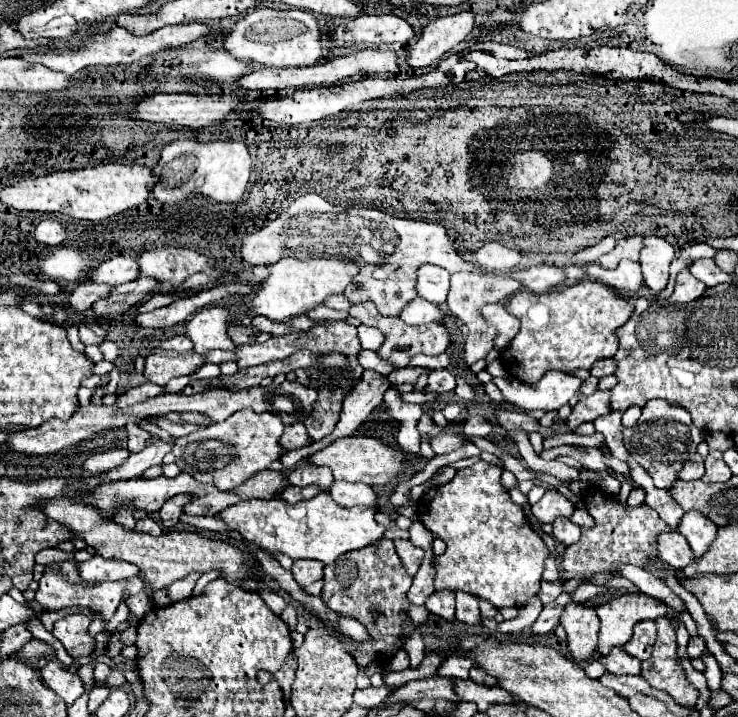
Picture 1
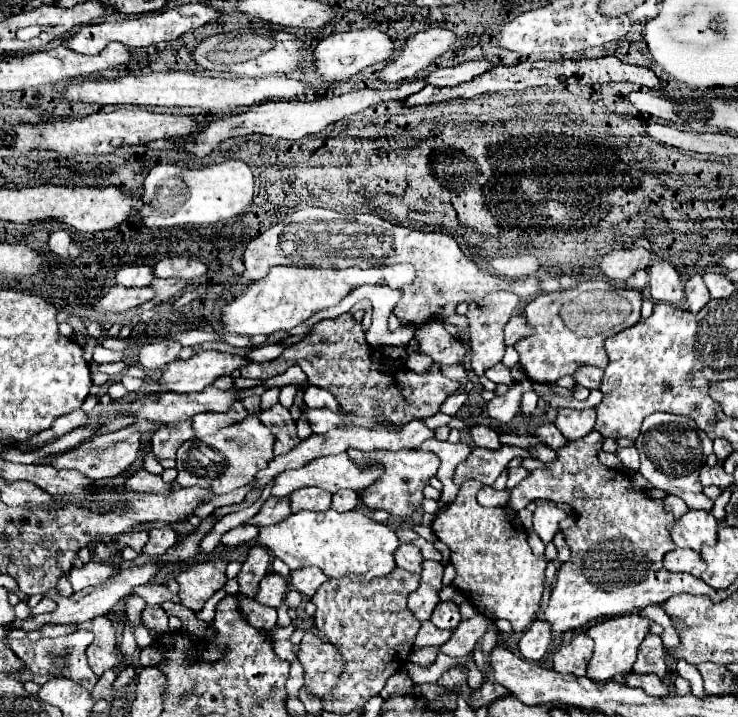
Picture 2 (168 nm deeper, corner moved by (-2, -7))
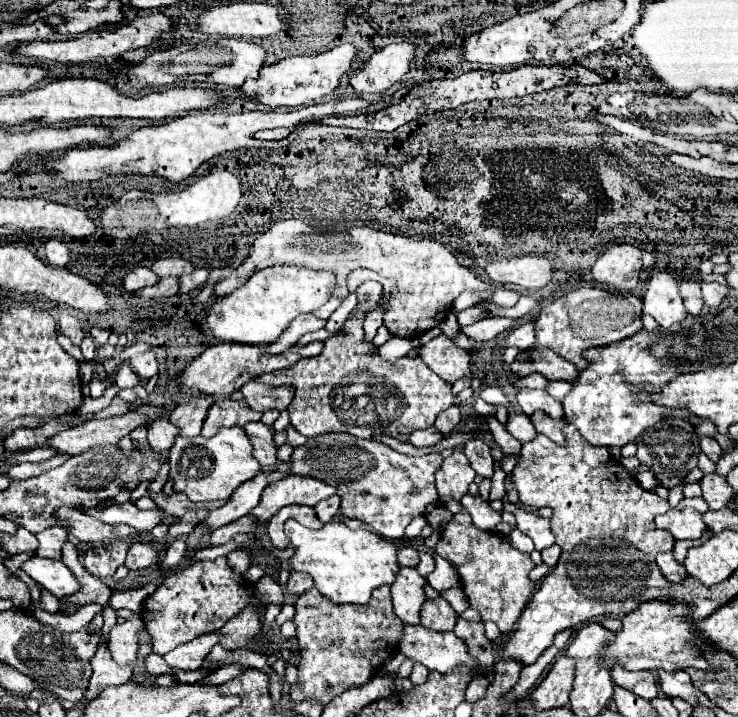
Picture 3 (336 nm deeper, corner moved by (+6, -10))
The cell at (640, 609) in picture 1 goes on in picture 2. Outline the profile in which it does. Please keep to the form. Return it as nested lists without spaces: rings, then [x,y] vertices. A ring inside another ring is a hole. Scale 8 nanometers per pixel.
[[[626,614],[626,616],[616,616],[598,624],[588,626],[590,638],[594,638],[594,654],[588,664],[588,678],[594,682],[610,682],[616,674],[626,674],[632,670],[632,664],[638,656],[638,646],[644,640],[644,636],[650,632],[652,620],[642,618],[638,614]]]

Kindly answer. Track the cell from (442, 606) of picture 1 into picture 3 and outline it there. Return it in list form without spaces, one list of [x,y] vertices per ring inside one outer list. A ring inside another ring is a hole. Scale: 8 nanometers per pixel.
[[[444,597],[424,601],[420,609],[422,627],[432,631],[452,631],[456,625],[456,613]]]

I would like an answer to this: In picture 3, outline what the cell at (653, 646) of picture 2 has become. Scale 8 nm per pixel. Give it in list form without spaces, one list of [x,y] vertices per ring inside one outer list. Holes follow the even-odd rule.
[[[616,667],[612,673],[612,683],[618,687],[624,687],[628,691],[632,691],[634,695],[642,697],[642,699],[654,699],[658,695],[658,687],[656,687],[656,679],[652,671],[640,671],[640,673],[628,673],[622,671],[622,667]]]

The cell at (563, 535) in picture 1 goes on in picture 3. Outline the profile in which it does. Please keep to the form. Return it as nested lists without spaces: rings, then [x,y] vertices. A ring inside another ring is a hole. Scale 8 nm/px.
[[[552,545],[552,547],[542,551],[542,563],[546,563],[548,567],[554,567],[558,563],[558,557],[560,557],[560,547],[558,545]]]

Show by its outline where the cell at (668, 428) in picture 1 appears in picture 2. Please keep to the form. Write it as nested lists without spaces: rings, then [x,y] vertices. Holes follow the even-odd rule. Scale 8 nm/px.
[[[654,412],[644,420],[644,452],[640,454],[640,474],[658,490],[682,498],[692,510],[712,510],[712,500],[702,494],[698,472],[704,460],[712,454],[712,440],[698,430],[688,416]]]

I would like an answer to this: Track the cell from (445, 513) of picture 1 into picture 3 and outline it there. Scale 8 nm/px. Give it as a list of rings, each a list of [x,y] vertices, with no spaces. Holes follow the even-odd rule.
[[[466,511],[456,513],[444,527],[442,539],[434,551],[456,567],[462,577],[462,589],[470,599],[470,607],[480,611],[482,621],[494,621],[502,633],[510,633],[536,589],[528,579],[528,573],[534,567],[530,555],[514,549],[506,537],[478,531]]]

